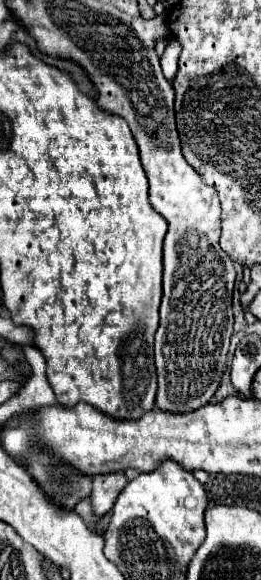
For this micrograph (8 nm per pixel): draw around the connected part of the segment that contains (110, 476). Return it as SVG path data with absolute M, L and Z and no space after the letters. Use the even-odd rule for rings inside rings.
M124 471L118 473L106 473L106 475L98 475L94 477L94 489L90 495L90 503L94 507L96 515L106 515L114 501L118 499L118 493L124 489L124 485L128 483Z

